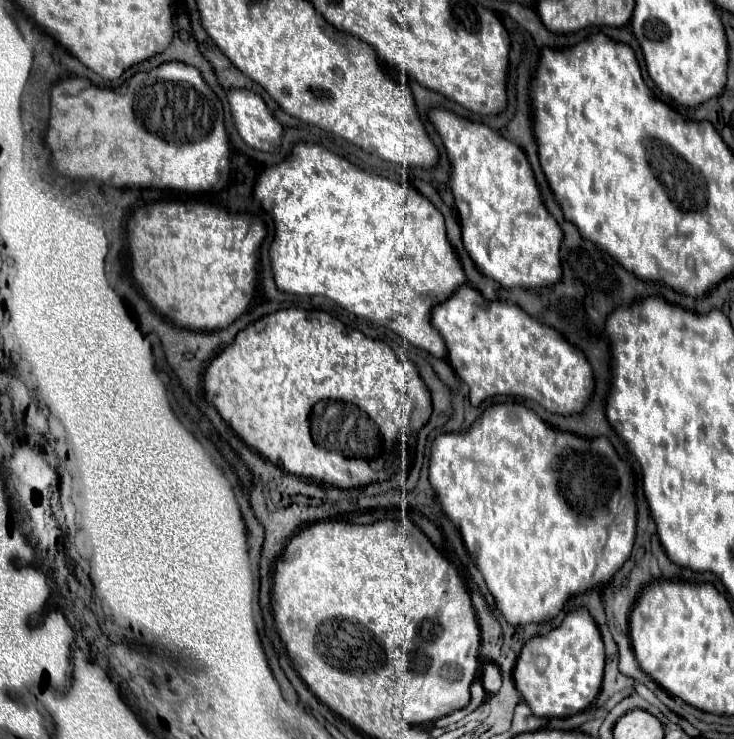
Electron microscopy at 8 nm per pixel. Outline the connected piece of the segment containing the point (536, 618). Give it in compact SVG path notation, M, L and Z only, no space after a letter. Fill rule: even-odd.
M505 403L505 405L493 405L489 407L475 425L465 433L443 433L433 441L433 453L429 461L429 481L437 493L437 499L445 511L445 515L453 521L453 525L461 531L461 537L471 553L471 557L477 563L477 569L481 571L489 591L493 593L499 611L511 625L529 625L529 623L545 623L557 617L563 603L587 589L605 585L613 579L613 575L623 567L623 563L629 559L635 539L635 501L629 495L629 467L621 461L609 439L583 439L573 433L561 433L559 429L549 427L543 423L535 411L527 409L517 403Z

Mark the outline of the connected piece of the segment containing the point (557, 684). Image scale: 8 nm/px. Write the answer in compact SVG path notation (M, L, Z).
M581 607L569 611L557 629L523 645L513 677L515 687L537 717L571 717L595 701L603 681L603 665L605 647L601 633L591 613Z

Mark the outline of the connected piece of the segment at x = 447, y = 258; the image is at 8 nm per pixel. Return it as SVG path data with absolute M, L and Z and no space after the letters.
M311 143L295 145L283 163L267 167L253 195L275 221L271 267L281 291L327 297L349 313L393 329L409 344L439 359L447 357L445 341L431 325L431 311L465 285L467 277L447 239L443 215L427 197L399 181L365 173L333 151Z

